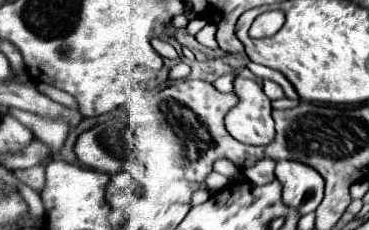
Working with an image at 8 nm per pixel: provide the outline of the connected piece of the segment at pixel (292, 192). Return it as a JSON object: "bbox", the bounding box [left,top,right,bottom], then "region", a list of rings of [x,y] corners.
{"bbox":[276,161,324,211],"region":[[[278,161],[276,179],[282,183],[284,203],[292,209],[300,209],[308,201],[308,209],[316,211],[324,199],[324,179],[312,167],[298,161]]]}

